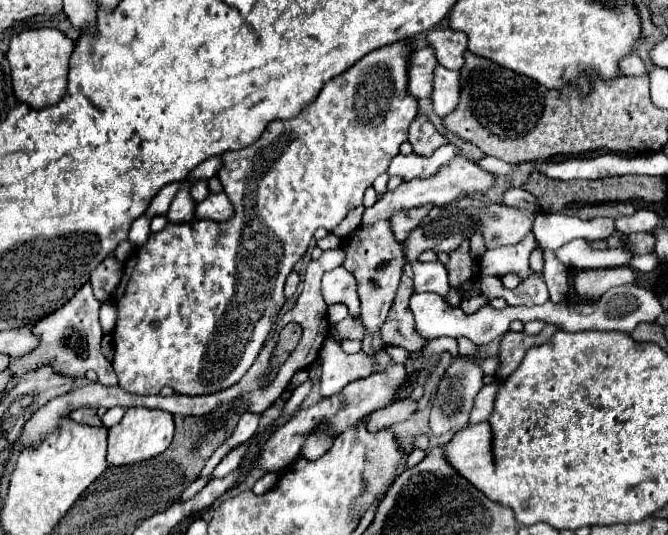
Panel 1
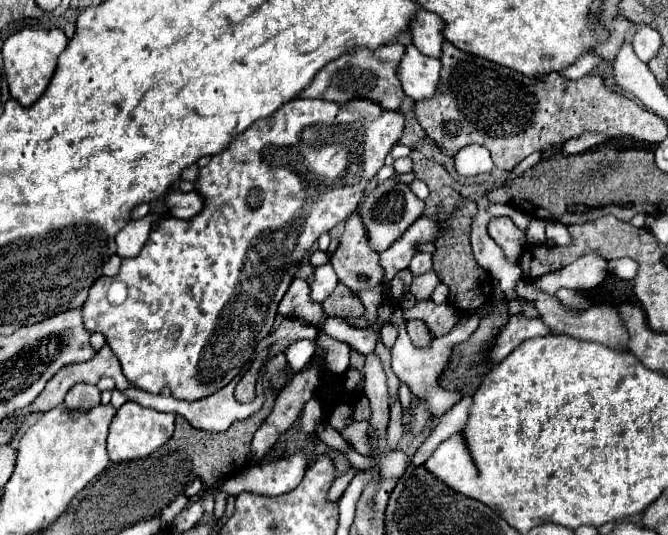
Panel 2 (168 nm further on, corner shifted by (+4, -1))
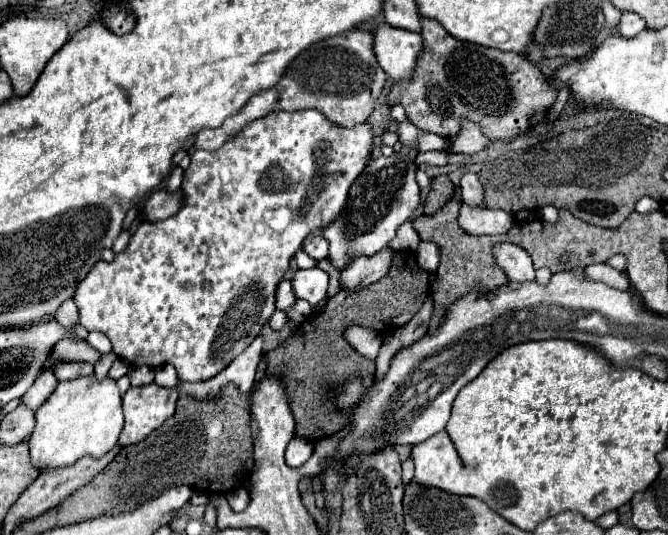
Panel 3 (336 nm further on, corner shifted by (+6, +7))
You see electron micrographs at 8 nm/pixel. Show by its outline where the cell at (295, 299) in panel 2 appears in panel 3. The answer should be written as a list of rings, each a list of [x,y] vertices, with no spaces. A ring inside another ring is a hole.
[[[282,279],[278,283],[278,287],[276,287],[276,309],[286,311],[286,309],[290,309],[294,305],[294,301],[296,301],[296,297],[292,293],[292,283]]]

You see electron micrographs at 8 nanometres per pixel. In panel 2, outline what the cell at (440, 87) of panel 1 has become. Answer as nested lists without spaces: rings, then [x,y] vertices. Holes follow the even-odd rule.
[[[414,45],[406,47],[406,55],[400,63],[398,75],[404,87],[404,93],[414,101],[432,99],[436,95],[440,83],[442,63],[440,59],[432,59],[422,55]]]

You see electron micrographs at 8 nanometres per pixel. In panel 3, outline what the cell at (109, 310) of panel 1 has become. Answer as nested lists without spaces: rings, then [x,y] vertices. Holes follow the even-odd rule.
[[[90,333],[88,337],[86,337],[86,341],[96,349],[96,351],[100,351],[100,353],[110,353],[112,351],[112,343],[110,343],[110,339],[104,335],[104,333]]]

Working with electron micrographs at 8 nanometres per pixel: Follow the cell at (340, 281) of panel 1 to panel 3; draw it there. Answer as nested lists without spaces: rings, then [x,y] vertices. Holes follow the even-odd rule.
[[[312,267],[312,269],[296,269],[292,275],[292,289],[296,299],[306,299],[312,307],[318,305],[318,299],[326,297],[326,271]]]

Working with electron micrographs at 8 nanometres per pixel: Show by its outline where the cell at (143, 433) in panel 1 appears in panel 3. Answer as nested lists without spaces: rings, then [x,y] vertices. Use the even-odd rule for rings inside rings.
[[[156,383],[130,387],[122,395],[126,423],[120,433],[118,445],[128,447],[146,439],[168,417],[174,415],[176,401],[178,401],[178,387],[166,389]]]

